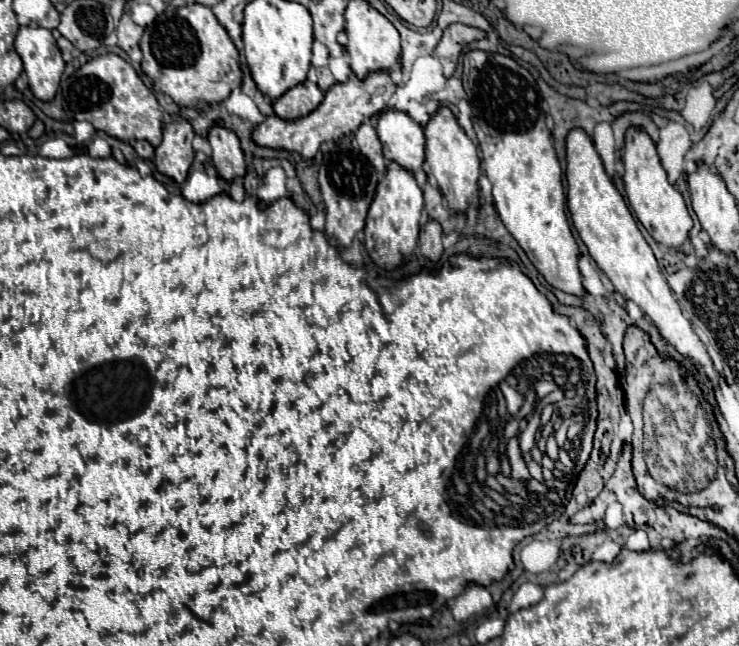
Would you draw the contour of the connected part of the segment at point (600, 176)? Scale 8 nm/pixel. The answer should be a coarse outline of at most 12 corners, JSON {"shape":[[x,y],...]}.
{"shape":[[586,131],[568,211],[616,291],[712,385],[714,365]]}

